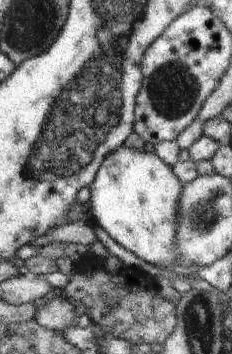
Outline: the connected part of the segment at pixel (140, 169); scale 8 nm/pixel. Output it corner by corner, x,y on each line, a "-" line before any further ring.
125,144
107,154
101,162
95,180
89,186
91,218
109,234
125,250
133,252
153,264
153,266
173,266
179,258
179,250
175,244
175,234
178,226
178,202
183,185
175,176
174,169
165,164
155,153
127,147

